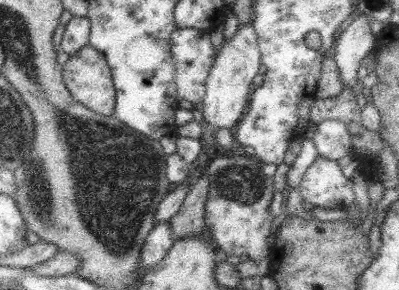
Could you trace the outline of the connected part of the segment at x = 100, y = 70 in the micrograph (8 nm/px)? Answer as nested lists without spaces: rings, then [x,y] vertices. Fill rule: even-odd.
[[[89,43],[63,65],[63,80],[80,104],[108,117],[115,113],[116,91],[104,55]]]

